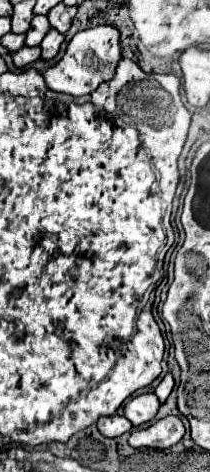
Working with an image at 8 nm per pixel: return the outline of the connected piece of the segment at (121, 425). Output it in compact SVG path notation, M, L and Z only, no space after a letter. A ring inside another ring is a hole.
M109 415L109 417L101 417L97 421L99 431L105 437L119 437L123 433L129 433L133 429L133 425L123 417L123 415Z

